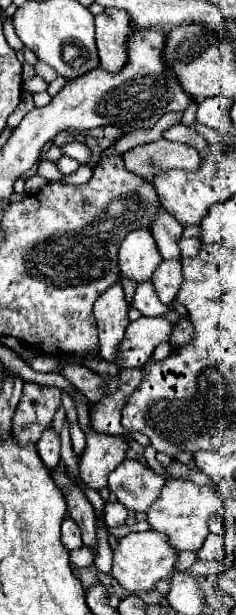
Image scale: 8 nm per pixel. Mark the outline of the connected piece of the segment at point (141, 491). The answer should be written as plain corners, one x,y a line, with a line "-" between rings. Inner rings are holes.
125,459
117,465
107,479
109,491
131,511
147,511
147,507
159,497
165,479
145,467
141,461

